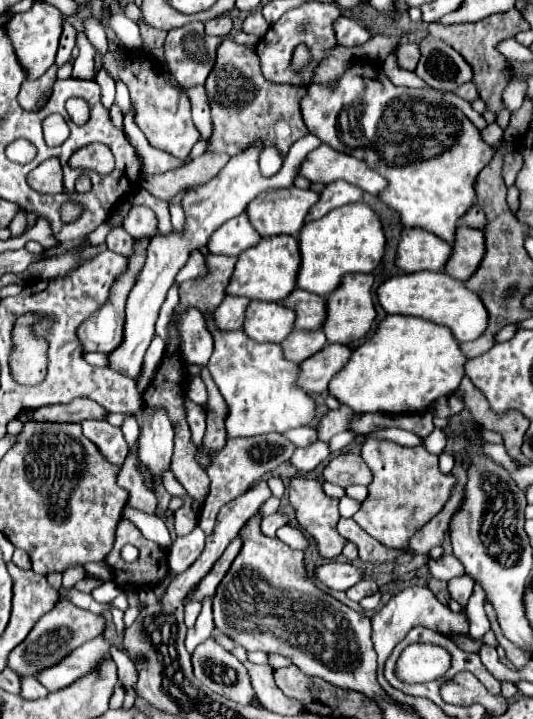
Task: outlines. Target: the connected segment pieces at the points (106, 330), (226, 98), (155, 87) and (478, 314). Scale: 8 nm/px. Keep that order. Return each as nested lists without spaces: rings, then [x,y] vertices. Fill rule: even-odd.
[[[146,236],[146,238],[134,238],[134,252],[128,256],[126,274],[120,274],[116,278],[114,286],[110,288],[110,298],[104,302],[104,306],[100,306],[100,310],[96,310],[90,318],[86,318],[80,324],[76,336],[78,336],[78,342],[82,344],[82,350],[98,350],[98,352],[110,354],[122,342],[122,332],[124,332],[124,304],[126,304],[128,292],[132,290],[132,286],[138,280],[138,274],[142,272],[142,266],[144,266],[144,260],[146,260],[146,248],[148,248],[150,240],[152,240],[150,236]]]
[[[224,38],[218,46],[218,58],[214,70],[206,80],[206,94],[212,108],[212,134],[206,140],[206,152],[224,152],[228,156],[240,154],[244,148],[250,148],[256,140],[262,142],[264,148],[278,148],[284,158],[290,146],[308,134],[308,128],[300,114],[300,100],[306,96],[306,86],[290,86],[278,82],[266,82],[258,54],[254,48],[240,46],[232,38]],[[284,120],[292,128],[292,136],[288,140],[274,138],[274,122]]]
[[[108,50],[106,54],[96,52],[94,62],[96,62],[94,78],[98,76],[100,70],[106,70],[114,80],[122,80],[128,86],[132,106],[134,106],[134,122],[146,134],[148,142],[154,148],[164,150],[176,158],[188,158],[192,146],[200,140],[200,132],[196,130],[196,126],[190,118],[188,94],[182,88],[174,86],[160,70],[156,70],[158,66],[154,66],[154,60],[150,60],[150,56],[146,56],[142,52],[138,52],[138,54],[126,52],[122,56],[122,60],[112,50]]]
[[[444,272],[396,274],[388,278],[382,286],[378,286],[376,296],[386,314],[412,314],[446,326],[458,342],[470,342],[480,338],[488,324],[488,312],[482,306],[482,300],[472,290],[468,290],[464,282],[454,280]]]

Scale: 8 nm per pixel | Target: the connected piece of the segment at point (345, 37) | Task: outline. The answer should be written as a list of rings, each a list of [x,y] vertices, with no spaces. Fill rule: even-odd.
[[[348,16],[338,18],[334,30],[336,30],[336,40],[342,46],[360,46],[372,38],[372,34],[362,24],[358,24],[354,18]]]

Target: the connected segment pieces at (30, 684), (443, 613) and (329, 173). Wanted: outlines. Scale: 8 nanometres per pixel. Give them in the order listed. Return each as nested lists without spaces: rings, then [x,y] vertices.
[[[22,678],[22,692],[24,698],[34,700],[34,698],[44,698],[48,694],[48,690],[34,678]]]
[[[412,586],[402,590],[400,594],[396,594],[380,612],[376,612],[371,618],[372,623],[372,641],[374,649],[378,655],[378,676],[380,676],[380,686],[388,692],[394,694],[394,688],[386,682],[384,678],[384,662],[386,658],[392,654],[394,646],[398,642],[402,642],[406,638],[406,634],[414,628],[414,626],[428,626],[432,630],[438,630],[440,634],[468,634],[470,622],[464,610],[460,612],[452,612],[448,606],[444,606],[428,588],[424,586]]]
[[[320,144],[306,156],[302,166],[298,168],[298,174],[310,180],[312,184],[330,184],[334,180],[346,180],[368,194],[378,194],[388,184],[378,172],[370,170],[362,160],[336,152],[326,144]]]

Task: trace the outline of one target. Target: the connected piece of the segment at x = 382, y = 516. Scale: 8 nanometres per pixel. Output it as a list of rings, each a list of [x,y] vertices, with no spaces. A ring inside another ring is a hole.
[[[368,438],[362,446],[362,458],[370,466],[374,480],[368,484],[368,498],[354,514],[354,520],[384,546],[402,548],[416,530],[442,510],[456,480],[452,474],[438,470],[438,456],[430,454],[424,446],[410,448],[384,438]]]

